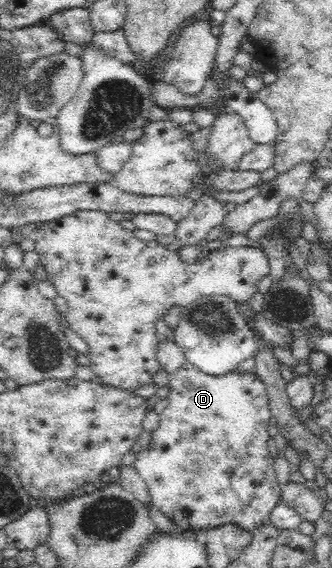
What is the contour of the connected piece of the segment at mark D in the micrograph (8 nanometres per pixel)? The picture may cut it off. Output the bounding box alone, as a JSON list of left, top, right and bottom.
[134,339,281,535]

